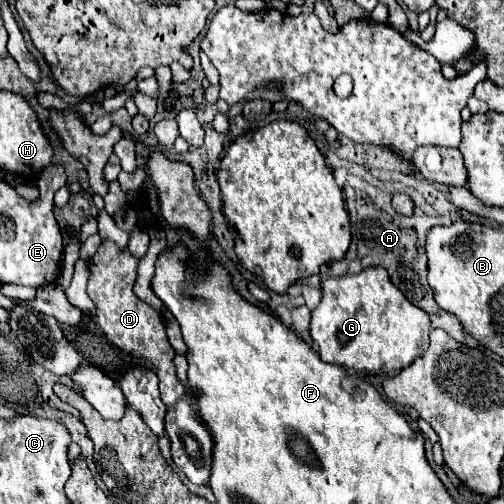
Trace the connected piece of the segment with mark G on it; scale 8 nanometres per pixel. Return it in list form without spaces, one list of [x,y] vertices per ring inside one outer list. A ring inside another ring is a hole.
[[[368,267],[356,275],[348,273],[326,279],[322,283],[322,301],[312,311],[310,321],[310,335],[318,345],[322,361],[340,365],[344,369],[368,371],[368,373],[394,373],[412,365],[412,361],[416,357],[422,357],[428,349],[428,331],[430,331],[430,319],[426,311],[412,305],[402,295],[402,291],[396,289],[384,267]]]

